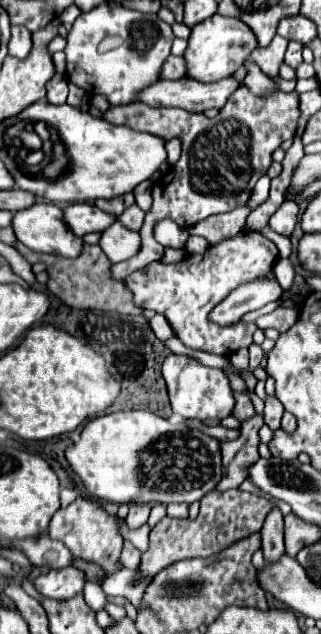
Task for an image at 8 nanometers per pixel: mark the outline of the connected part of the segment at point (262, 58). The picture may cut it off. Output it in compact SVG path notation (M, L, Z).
M275 36L269 46L265 48L255 48L251 52L251 60L257 62L257 66L267 74L267 76L277 76L279 74L279 64L283 62L283 54L287 48L287 40L281 36Z

